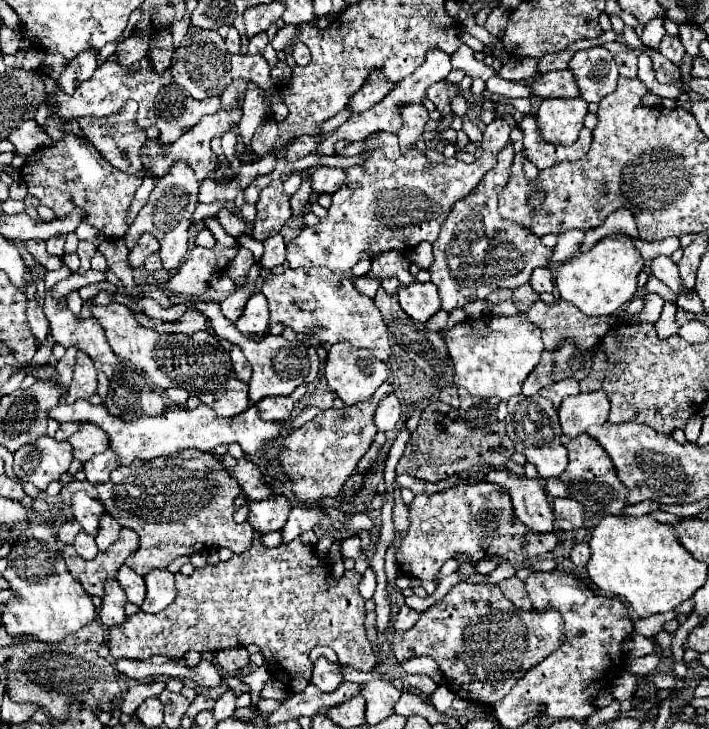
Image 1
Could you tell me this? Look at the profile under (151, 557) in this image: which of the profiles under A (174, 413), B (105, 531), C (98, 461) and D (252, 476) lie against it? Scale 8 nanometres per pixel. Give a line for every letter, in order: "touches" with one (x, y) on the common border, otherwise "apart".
A: touches (166, 456)
B: touches (113, 518)
C: touches (108, 477)
D: touches (229, 474)

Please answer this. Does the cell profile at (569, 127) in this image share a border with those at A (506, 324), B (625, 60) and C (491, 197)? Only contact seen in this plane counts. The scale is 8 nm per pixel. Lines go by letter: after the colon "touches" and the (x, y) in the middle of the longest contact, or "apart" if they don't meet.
A: apart
B: apart
C: apart

